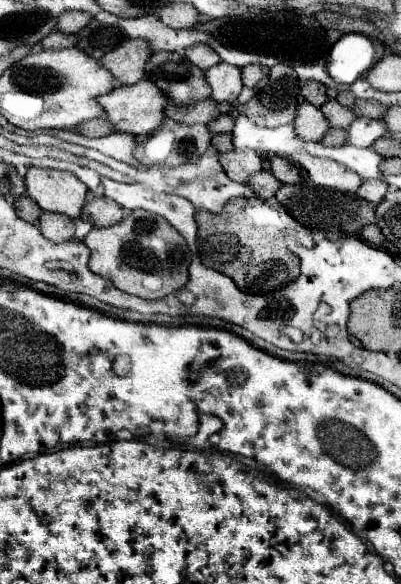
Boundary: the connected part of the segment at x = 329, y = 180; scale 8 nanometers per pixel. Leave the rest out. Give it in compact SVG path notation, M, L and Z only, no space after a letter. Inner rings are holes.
M298 153L304 155L300 165L308 171L310 179L320 185L320 187L330 187L336 191L358 191L362 179L360 175L356 175L352 169L348 169L346 165L332 161L332 159L322 159L322 157L314 157L308 153Z

